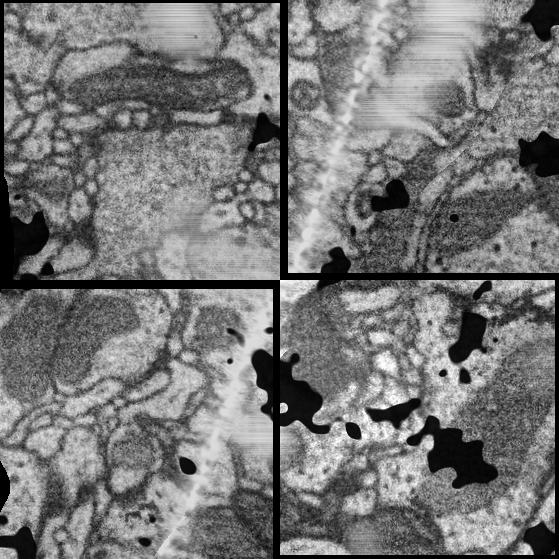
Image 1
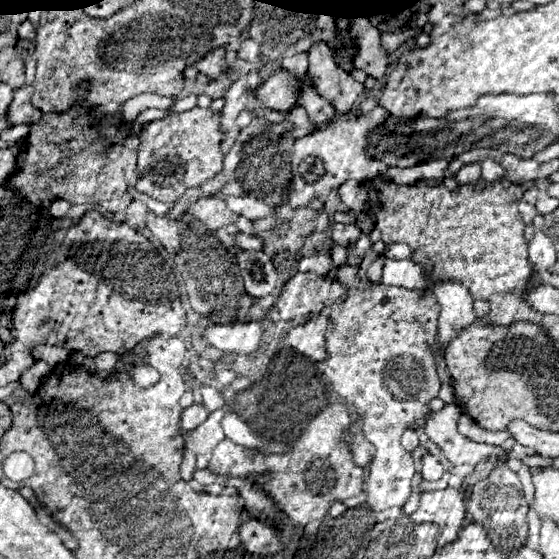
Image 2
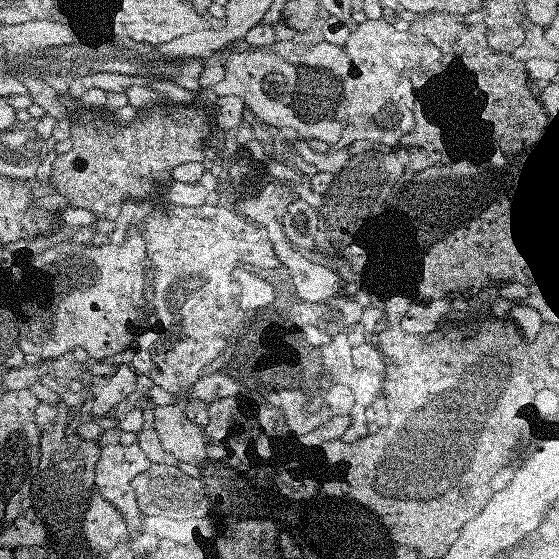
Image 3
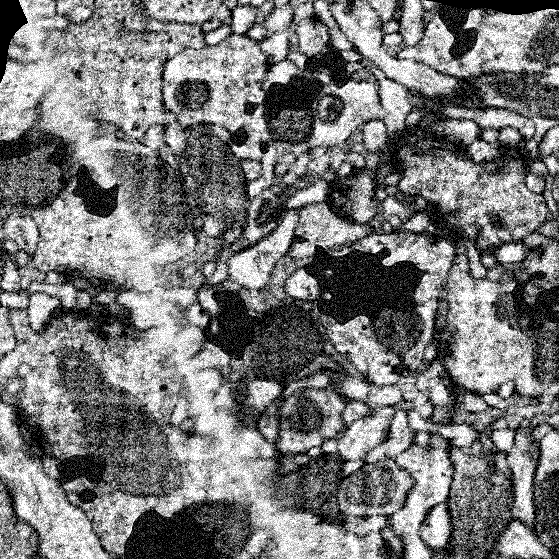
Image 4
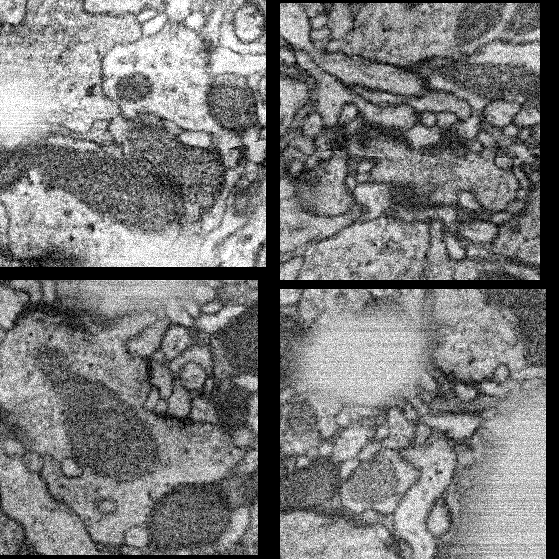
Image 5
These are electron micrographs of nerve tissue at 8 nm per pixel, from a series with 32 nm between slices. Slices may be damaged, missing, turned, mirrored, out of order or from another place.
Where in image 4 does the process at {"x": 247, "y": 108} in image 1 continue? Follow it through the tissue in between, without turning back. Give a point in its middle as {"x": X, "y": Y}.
{"x": 331, "y": 125}

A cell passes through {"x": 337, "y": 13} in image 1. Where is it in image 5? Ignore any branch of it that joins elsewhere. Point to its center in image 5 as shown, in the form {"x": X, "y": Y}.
{"x": 250, "y": 23}

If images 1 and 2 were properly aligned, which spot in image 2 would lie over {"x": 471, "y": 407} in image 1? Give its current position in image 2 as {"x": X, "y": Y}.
{"x": 134, "y": 454}

